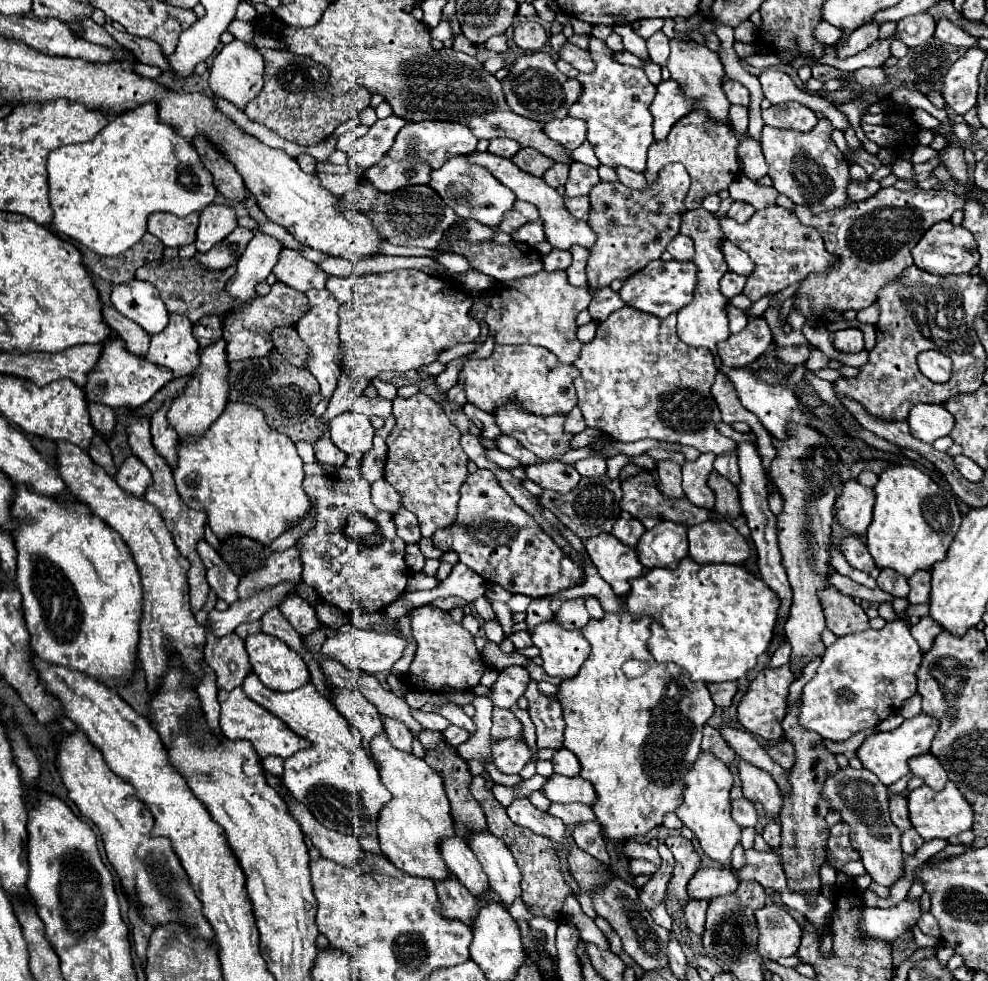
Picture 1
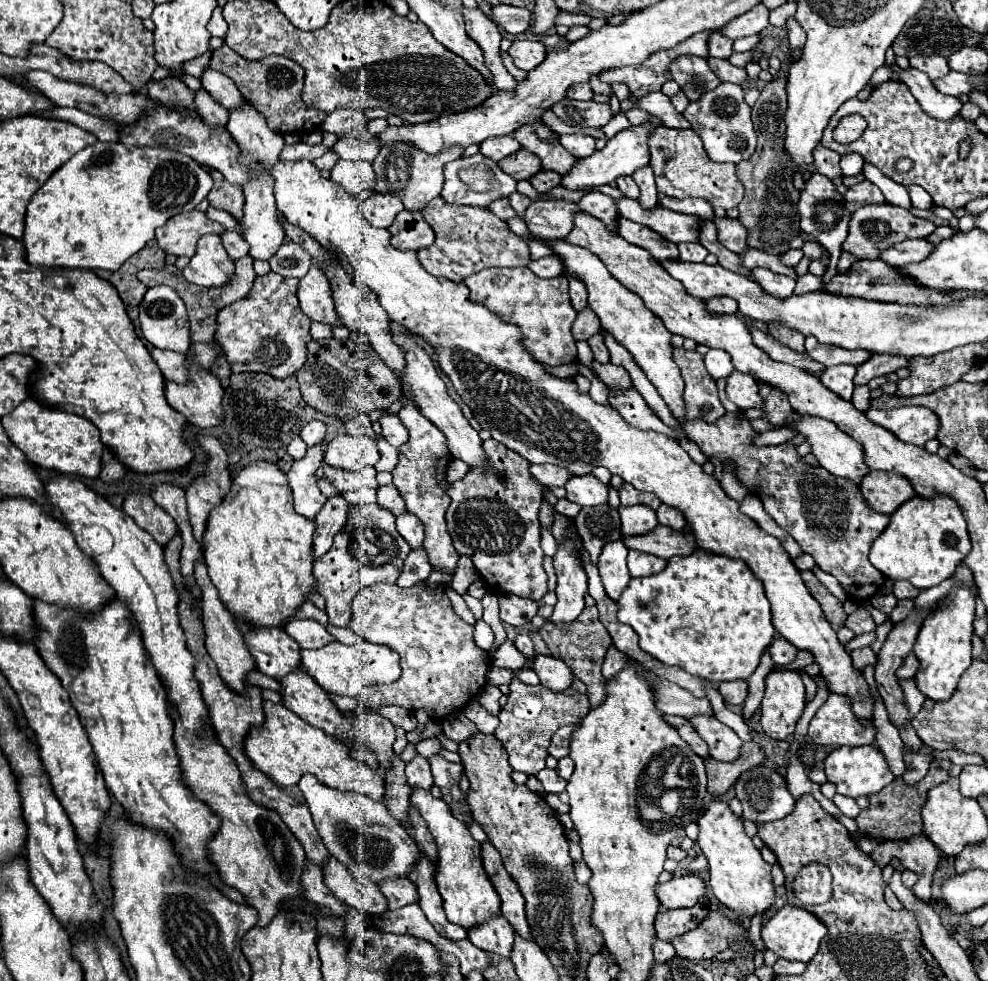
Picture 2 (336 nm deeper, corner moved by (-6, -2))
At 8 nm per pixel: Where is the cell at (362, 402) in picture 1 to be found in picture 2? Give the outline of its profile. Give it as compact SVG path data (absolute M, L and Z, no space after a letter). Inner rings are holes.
M385 413L381 419L381 429L383 429L383 437L393 445L393 447L401 447L407 441L407 431L403 427L403 423L399 421L397 415Z

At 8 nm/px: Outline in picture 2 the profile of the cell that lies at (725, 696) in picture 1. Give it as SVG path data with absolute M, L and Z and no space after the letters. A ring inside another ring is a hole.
M727 681L719 685L719 693L723 695L727 705L741 705L747 697L747 683L745 681Z

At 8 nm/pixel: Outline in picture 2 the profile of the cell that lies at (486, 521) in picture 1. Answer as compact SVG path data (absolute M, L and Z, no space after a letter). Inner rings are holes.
M495 439L483 441L485 453L489 461L493 463L493 471L481 471L471 469L461 481L453 483L449 487L451 505L447 509L447 527L449 535L453 537L453 547L459 555L465 555L473 561L475 569L487 583L487 589L495 595L513 593L519 597L529 597L539 601L547 593L547 573L543 569L543 549L541 549L541 523L539 523L539 507L543 501L541 485L531 477L529 473L529 461L517 455L515 451L509 451L505 445L497 443ZM495 471L499 471L505 479L499 481L495 477Z

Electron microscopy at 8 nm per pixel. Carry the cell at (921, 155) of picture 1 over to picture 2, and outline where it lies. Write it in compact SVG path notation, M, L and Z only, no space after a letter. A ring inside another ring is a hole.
M897 67L897 71L901 73L901 81L911 89L913 97L919 101L919 105L923 107L923 111L935 119L947 121L959 115L961 111L961 101L957 97L945 95L941 91L937 91L937 87L931 83L931 79L917 71L917 69L909 69L909 71L901 71Z

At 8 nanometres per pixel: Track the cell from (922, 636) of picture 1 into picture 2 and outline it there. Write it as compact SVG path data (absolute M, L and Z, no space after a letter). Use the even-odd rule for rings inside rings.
M909 653L909 655L903 659L901 667L897 669L897 677L899 677L899 679L909 679L909 677L913 677L913 675L917 673L917 665L919 665L919 661L915 659L913 653Z

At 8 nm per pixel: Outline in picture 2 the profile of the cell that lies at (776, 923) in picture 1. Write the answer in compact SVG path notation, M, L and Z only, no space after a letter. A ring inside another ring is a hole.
M789 903L781 907L761 929L761 939L769 951L773 951L777 957L791 959L791 961L803 961L803 963L809 963L813 959L825 935L827 935L827 927L813 913L809 913L803 907L789 905Z

